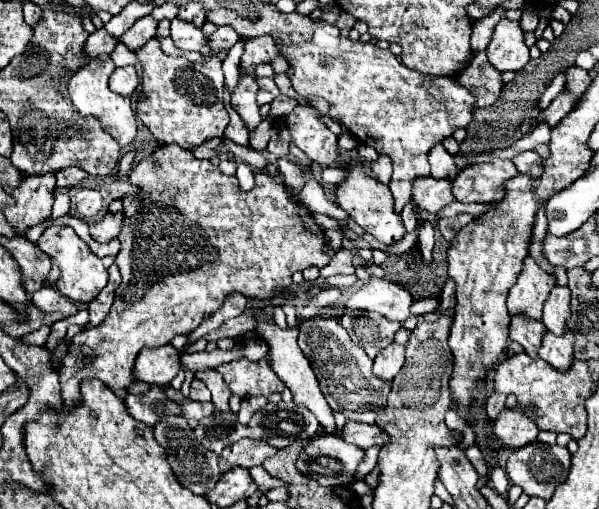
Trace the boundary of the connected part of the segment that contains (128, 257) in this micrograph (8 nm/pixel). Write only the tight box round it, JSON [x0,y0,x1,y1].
[59,145,329,405]

